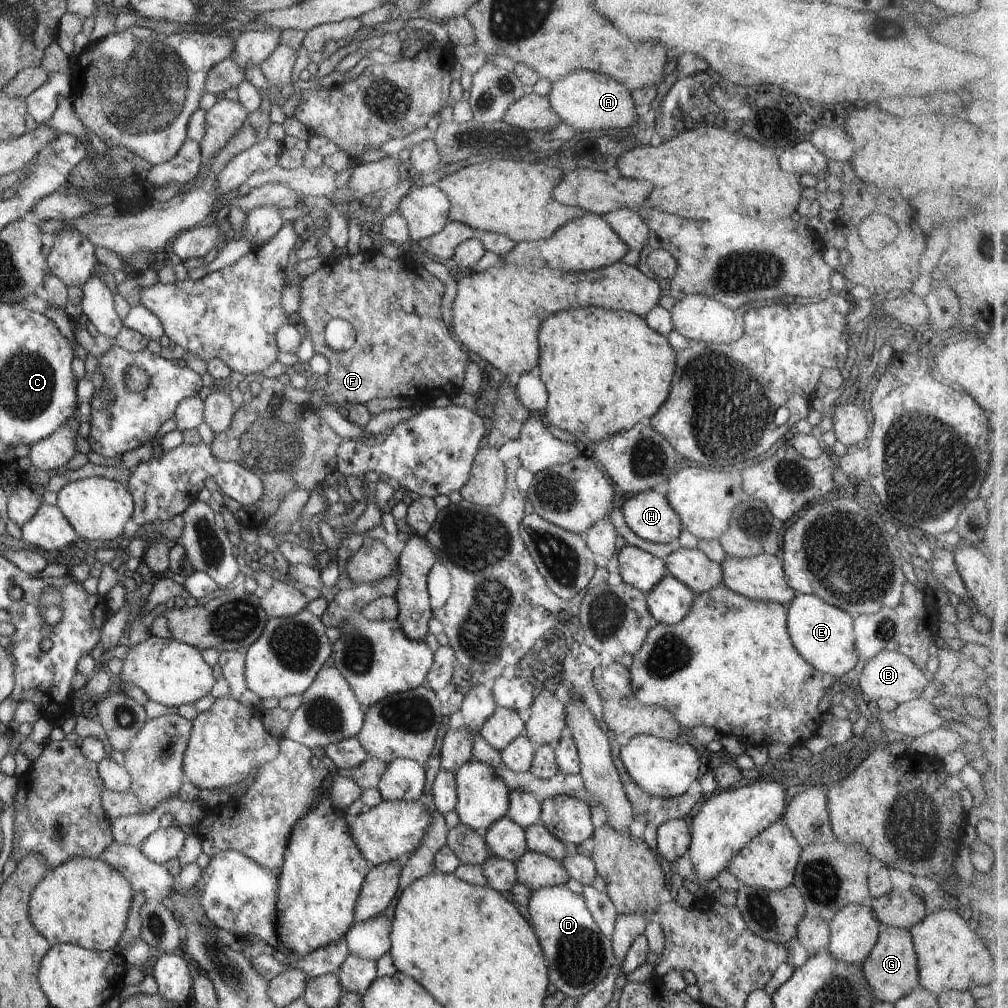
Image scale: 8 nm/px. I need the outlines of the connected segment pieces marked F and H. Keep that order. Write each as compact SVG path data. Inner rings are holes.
M362 250L359 254L350 255L344 260L337 258L326 257L321 268L318 268L314 273L298 280L299 284L299 295L300 304L297 313L300 318L304 320L303 326L310 335L311 341L313 342L313 347L315 354L322 354L326 357L329 362L329 370L326 373L327 385L324 390L330 400L332 400L333 405L343 412L347 411L352 405L365 405L368 400L374 400L374 398L401 398L410 399L413 404L424 402L426 405L430 405L434 398L438 396L456 396L462 392L462 382L464 380L464 373L466 366L468 364L468 354L462 349L462 346L452 338L452 333L448 330L446 324L442 320L442 315L440 314L440 303L441 296L444 292L444 284L434 275L432 275L425 267L421 267L416 262L410 262L408 256L402 256L401 258L392 260L382 254L379 250ZM332 319L344 319L348 321L355 330L355 343L352 348L343 351L334 350L330 345L326 344L324 340L324 328Z
M652 489L628 498L621 508L630 530L650 542L676 545L683 522L662 489Z

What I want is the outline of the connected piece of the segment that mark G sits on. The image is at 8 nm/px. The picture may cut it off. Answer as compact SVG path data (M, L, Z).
M883 926L874 948L860 965L876 1001L894 1004L921 984L917 954L909 929Z

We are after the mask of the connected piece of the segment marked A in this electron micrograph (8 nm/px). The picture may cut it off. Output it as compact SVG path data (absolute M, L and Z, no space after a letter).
M577 70L551 83L549 101L553 111L570 127L571 131L610 132L628 128L639 122L639 110L632 91L607 74Z

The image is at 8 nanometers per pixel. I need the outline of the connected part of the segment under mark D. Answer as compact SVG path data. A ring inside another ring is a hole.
M566 885L539 888L531 893L527 906L532 928L547 956L549 981L566 996L584 997L613 967L615 954L611 939L596 924L585 898Z

